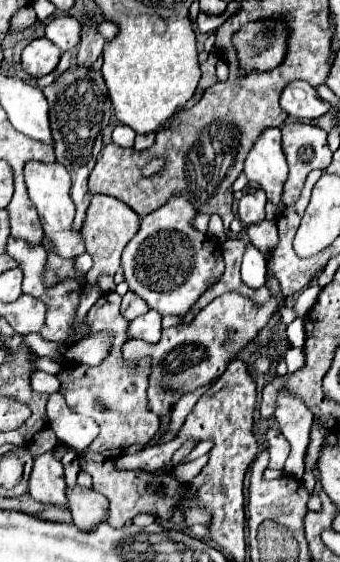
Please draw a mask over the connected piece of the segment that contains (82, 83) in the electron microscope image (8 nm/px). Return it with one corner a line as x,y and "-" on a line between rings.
72,63
64,73
60,73
48,87
44,87
42,93
46,95
46,101
50,105
50,125
54,135
56,161
62,163
72,175
72,199
76,205
74,231
78,231
84,223
86,209
92,199
86,183
102,149
102,119
110,119
112,103
108,99
108,89
102,73
90,67
80,67
76,63

